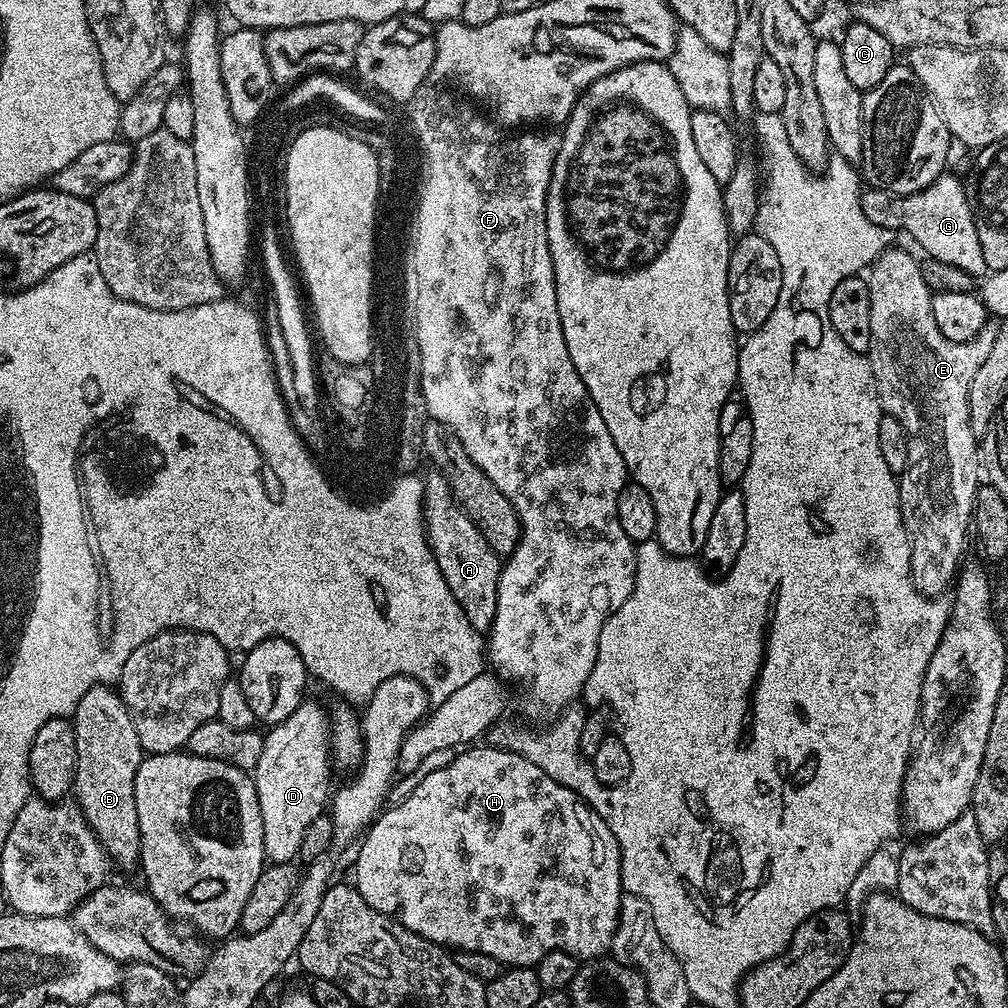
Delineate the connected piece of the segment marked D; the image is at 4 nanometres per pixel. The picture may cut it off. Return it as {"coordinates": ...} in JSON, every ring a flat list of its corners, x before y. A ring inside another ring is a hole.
{"coordinates":[[311,698,305,699,282,722,271,725,263,733,262,755,258,757,258,766,254,773,258,806,262,810,262,846,264,858,268,864,290,864,300,855,302,837,314,818,325,815,330,804,330,793,333,791,332,772,334,761,330,751,330,716,320,704,315,704]]}

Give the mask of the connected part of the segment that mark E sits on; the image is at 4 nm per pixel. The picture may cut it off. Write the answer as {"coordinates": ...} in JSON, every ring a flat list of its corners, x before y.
{"coordinates":[[889,246,885,248,879,258,871,264,870,271,866,276,868,289,870,290,870,346,866,355,868,361,872,364,872,373,877,382,876,389,880,395,881,409,887,415,898,418,898,422,902,422,902,426,908,435,910,458,908,459,906,470,899,477,898,483,900,485,900,509,902,510,902,518,904,519,904,525,908,531,908,541,910,542,912,581,917,590,924,596,940,598,945,595,944,591,947,588,949,591,950,585,957,579,958,573,961,571,962,563,960,564,960,559,964,556,964,539,967,536,969,539,970,536,974,498,976,497,977,488,982,483,982,452,978,447,978,437,970,430,970,406,968,403,970,402,970,378,974,378,974,374,978,371,979,366,984,363,987,354,990,353,991,346,988,342,983,342,983,344,980,344,981,342,970,344,950,342,950,338,946,338,946,334,942,334,942,330,938,330,938,322,934,322,934,314,932,313,933,292,926,286,926,282,922,282,920,260,896,247]]}

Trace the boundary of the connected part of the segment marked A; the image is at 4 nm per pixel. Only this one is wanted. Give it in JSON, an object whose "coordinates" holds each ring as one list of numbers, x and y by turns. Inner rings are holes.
{"coordinates":[[436,472,426,480,424,487,424,531,434,562,438,562,438,570,442,570,442,578,446,578,446,586,450,586,470,626,474,626,477,634,487,634,492,628,494,614,498,614,498,578,502,560,490,542,482,538,479,526,453,498,446,478,439,477]]}

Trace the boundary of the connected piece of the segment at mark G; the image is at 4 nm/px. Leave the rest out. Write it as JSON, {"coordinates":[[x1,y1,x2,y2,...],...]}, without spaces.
{"coordinates":[[951,174,939,176,930,186,921,192,911,192,909,196,898,196,882,188,868,186,860,193,862,214,879,228,899,230,905,228,912,240,924,251,925,257,938,262,950,262,950,266,959,266,974,278,980,278,989,271,986,258,982,258,982,242,978,242,976,219,972,213,972,204,962,180]]}

